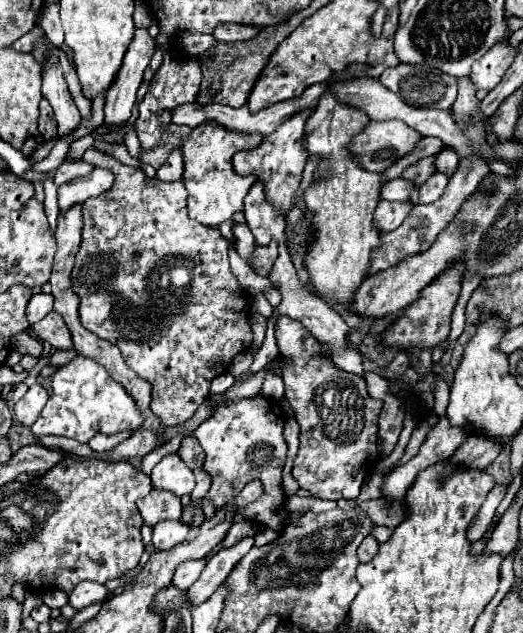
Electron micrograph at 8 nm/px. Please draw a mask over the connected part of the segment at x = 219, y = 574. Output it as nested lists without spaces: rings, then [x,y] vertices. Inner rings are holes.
[[[246,536],[232,548],[224,548],[208,560],[198,582],[194,582],[190,586],[190,600],[194,602],[194,606],[198,606],[198,604],[206,602],[206,598],[210,598],[210,594],[228,578],[232,568],[250,552],[252,546],[254,546],[254,536]]]

